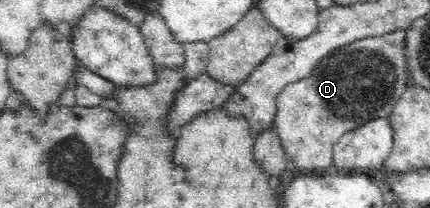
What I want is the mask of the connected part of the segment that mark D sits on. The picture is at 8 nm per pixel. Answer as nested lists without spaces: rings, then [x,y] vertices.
[[[405,31],[395,32],[361,40],[341,46],[318,63],[307,78],[288,84],[278,94],[274,125],[289,158],[290,166],[297,172],[326,172],[333,167],[333,147],[341,135],[363,126],[370,119],[385,118],[391,114],[398,98],[405,92],[408,81],[406,56],[404,53]]]

